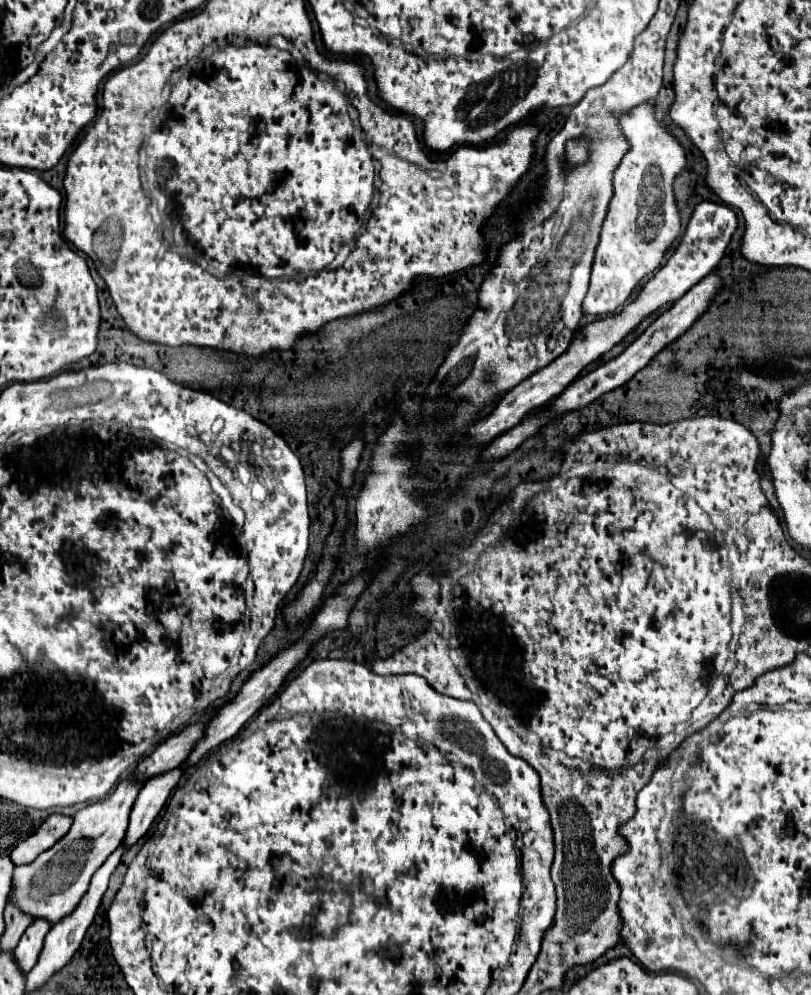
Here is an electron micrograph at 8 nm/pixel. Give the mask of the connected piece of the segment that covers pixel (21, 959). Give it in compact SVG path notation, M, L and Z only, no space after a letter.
M36 921L36 925L30 925L24 931L18 947L14 949L14 961L24 975L36 965L46 933L48 933L48 925L44 925L44 921Z

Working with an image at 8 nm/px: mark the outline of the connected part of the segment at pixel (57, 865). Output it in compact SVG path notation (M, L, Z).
M126 779L106 799L80 809L74 815L70 831L54 847L40 853L36 861L14 869L8 901L32 919L46 919L50 925L68 917L88 891L96 869L122 843L124 829L128 829L128 813L140 787L142 785L132 785L132 781Z

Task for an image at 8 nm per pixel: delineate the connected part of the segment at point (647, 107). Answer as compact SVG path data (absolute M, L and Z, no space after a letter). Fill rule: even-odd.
M650 101L634 107L630 113L622 117L622 131L630 141L630 151L624 155L620 167L614 173L614 197L610 201L610 209L602 225L600 243L596 247L596 259L592 265L590 291L584 299L584 313L596 317L606 317L606 313L616 313L618 307L624 305L624 297L630 297L630 293L634 291L636 281L656 271L656 267L664 257L664 251L670 247L674 237L680 235L680 215L674 203L672 183L674 177L686 165L682 145L654 119L654 103Z

